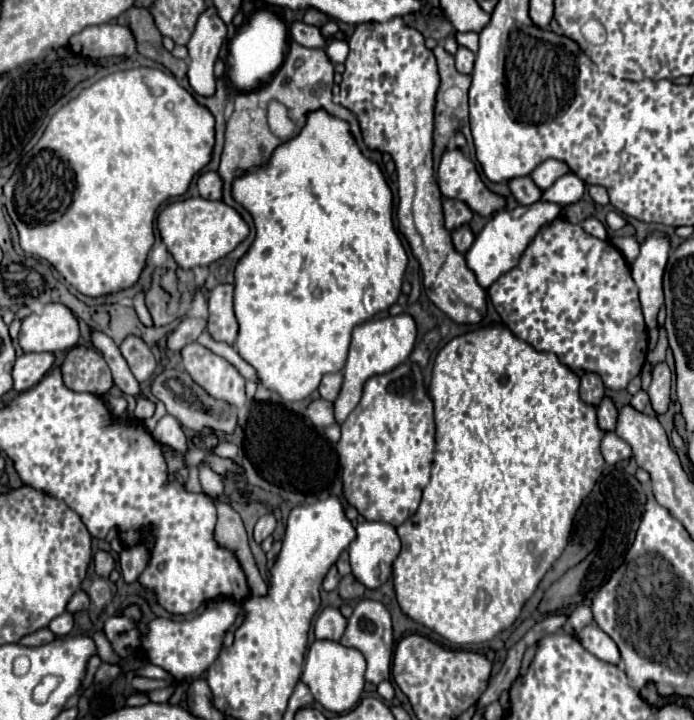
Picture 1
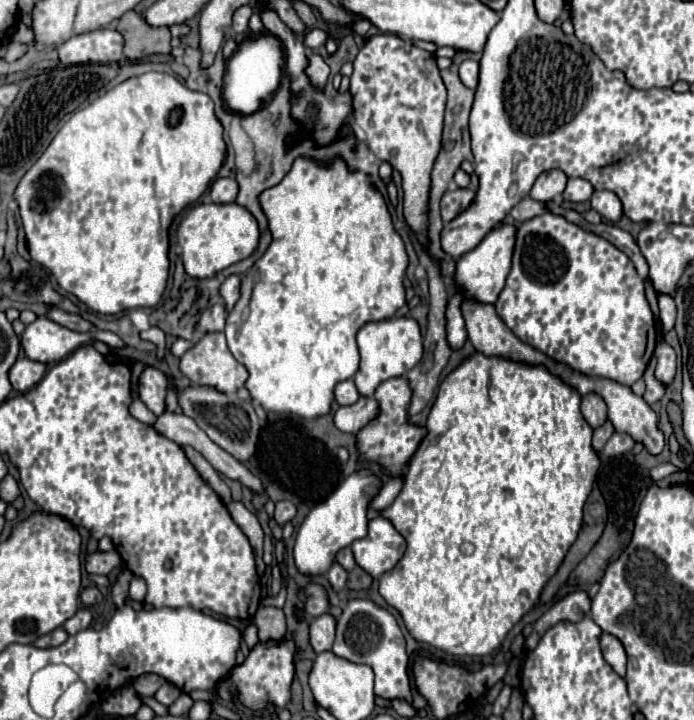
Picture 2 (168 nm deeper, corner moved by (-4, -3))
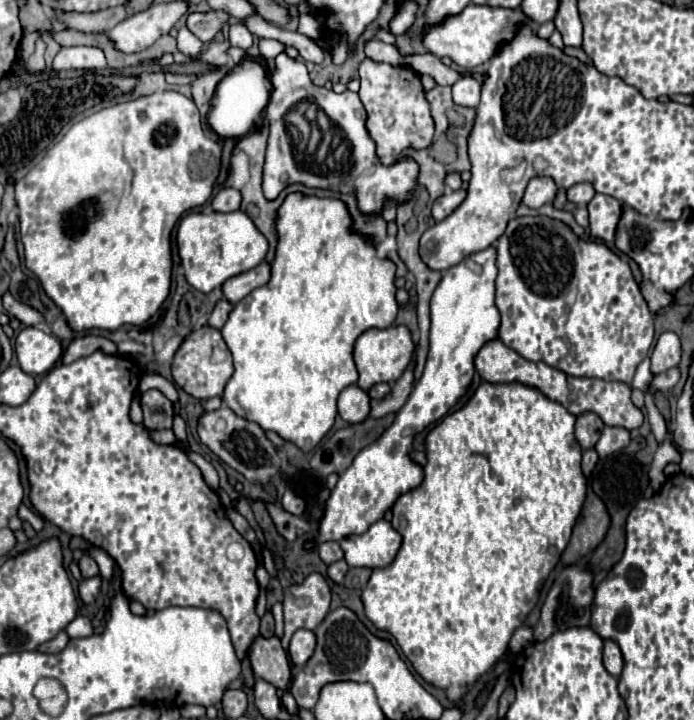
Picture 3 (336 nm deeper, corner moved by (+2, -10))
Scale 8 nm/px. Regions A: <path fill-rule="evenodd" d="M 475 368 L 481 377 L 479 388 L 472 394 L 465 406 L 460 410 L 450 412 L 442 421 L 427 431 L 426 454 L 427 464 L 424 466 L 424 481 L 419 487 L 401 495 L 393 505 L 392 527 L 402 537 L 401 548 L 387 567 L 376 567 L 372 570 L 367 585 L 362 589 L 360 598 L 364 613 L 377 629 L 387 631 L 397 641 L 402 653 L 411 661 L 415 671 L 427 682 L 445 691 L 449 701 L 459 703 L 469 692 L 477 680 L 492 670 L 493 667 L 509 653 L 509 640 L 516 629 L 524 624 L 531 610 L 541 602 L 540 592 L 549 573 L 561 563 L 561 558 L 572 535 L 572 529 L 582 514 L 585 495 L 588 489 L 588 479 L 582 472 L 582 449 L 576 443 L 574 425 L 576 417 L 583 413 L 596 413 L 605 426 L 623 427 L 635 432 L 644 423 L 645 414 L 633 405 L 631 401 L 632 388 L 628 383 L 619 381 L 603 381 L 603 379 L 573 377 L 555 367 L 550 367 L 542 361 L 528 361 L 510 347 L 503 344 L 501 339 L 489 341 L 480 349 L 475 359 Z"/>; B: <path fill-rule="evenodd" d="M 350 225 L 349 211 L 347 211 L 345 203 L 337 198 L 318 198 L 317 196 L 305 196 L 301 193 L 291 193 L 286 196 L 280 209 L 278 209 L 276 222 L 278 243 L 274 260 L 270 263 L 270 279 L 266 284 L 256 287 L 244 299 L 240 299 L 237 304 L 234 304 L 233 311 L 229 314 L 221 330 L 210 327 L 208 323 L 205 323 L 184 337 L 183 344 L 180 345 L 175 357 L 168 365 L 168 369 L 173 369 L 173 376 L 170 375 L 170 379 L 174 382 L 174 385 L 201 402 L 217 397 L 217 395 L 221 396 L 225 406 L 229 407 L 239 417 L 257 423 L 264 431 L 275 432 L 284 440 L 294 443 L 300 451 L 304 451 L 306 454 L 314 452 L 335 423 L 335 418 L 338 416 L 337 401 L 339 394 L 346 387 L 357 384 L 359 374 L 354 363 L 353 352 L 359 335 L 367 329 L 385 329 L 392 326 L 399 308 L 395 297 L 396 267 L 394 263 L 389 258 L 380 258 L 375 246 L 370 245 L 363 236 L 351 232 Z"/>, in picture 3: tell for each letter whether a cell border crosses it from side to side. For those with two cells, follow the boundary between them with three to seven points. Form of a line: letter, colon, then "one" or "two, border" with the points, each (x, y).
A: two, border (482, 382), (519, 382), (532, 386), (550, 400), (562, 404), (575, 418)
B: two, border (220, 330), (219, 332), (230, 353), (233, 364), (233, 372), (224, 385), (221, 395)

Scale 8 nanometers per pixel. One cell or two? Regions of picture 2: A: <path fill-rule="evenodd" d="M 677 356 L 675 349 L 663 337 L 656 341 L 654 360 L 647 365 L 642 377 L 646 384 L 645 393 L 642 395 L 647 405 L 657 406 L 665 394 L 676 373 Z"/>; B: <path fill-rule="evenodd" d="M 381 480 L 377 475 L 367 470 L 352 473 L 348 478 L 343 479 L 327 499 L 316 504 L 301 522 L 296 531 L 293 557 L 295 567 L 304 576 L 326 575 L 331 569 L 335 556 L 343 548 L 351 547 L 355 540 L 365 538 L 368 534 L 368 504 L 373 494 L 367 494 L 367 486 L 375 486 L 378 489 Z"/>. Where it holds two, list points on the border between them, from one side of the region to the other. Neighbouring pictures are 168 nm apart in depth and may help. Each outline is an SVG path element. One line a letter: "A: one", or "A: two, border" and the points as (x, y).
A: two, border (654, 359), (655, 367), (653, 374), (666, 386)
B: one

